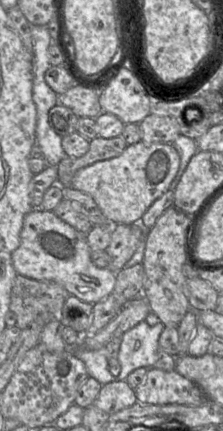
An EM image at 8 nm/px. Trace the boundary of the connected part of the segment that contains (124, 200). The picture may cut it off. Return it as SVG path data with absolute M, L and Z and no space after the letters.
M139 141L116 157L78 170L71 187L89 194L110 223L138 224L149 206L169 190L179 166L180 156L172 143Z

